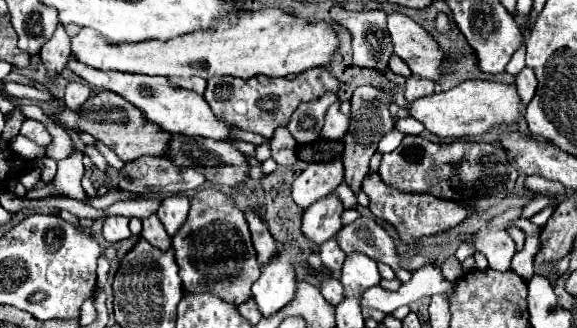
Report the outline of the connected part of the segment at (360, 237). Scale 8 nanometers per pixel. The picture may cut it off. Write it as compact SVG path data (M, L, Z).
M358 217L354 223L344 225L336 233L336 241L346 255L364 253L374 261L388 263L401 283L410 280L410 273L402 269L398 263L398 251L394 239L384 231L384 227L376 223L374 217Z

